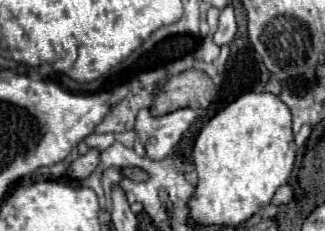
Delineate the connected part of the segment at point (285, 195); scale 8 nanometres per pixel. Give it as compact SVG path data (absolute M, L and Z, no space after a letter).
M283 185L283 187L277 189L277 193L275 193L275 197L273 197L271 203L281 205L281 203L287 203L287 201L291 201L291 199L293 199L293 187L291 187L291 185Z

